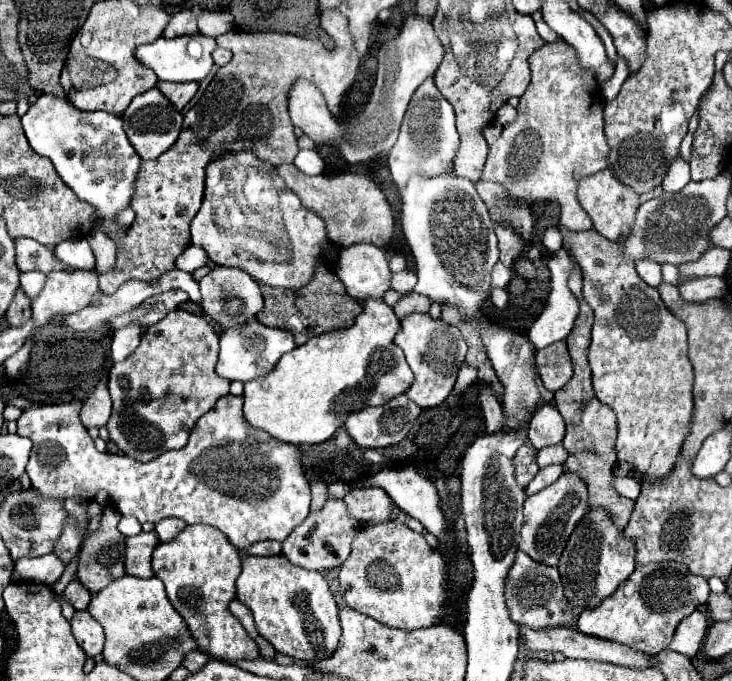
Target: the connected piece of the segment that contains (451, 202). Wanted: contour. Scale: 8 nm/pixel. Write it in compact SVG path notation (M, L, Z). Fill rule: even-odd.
M446 172L442 176L420 176L414 174L408 184L400 190L402 196L402 232L408 240L410 250L414 250L418 284L414 292L428 296L432 302L450 302L460 308L466 320L476 324L476 314L482 310L486 296L490 294L490 272L498 262L498 240L494 234L494 222L488 214L486 204L476 192L474 182Z

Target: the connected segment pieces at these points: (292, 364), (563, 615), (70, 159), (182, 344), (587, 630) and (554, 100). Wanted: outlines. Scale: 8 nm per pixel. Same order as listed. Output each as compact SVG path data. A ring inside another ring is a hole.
M366 300L364 312L348 330L334 330L310 338L306 344L284 354L276 368L264 376L258 376L244 384L244 418L250 426L268 432L272 438L286 444L320 444L326 442L354 410L366 406L382 406L388 400L404 394L414 375L402 348L394 344L394 336L400 330L400 320L382 300Z
M520 550L516 552L514 564L510 566L510 572L506 576L504 596L506 596L506 608L510 612L510 618L516 624L530 624L530 628L548 628L552 624L570 626L574 622L572 620L574 616L570 612L570 606L566 604L564 592L562 592L558 568L540 564Z
M46 94L38 96L22 116L22 126L32 150L52 160L66 186L70 186L80 200L98 208L96 224L100 224L112 240L120 240L124 230L118 230L114 216L130 204L142 162L122 130L122 118L108 112L82 112L66 98Z
M172 310L172 312L170 312L166 318L162 318L158 324L146 328L146 332L144 332L144 336L142 336L142 340L140 340L140 346L138 346L126 360L114 364L112 370L110 370L108 388L110 388L110 396L112 396L114 406L112 406L112 418L108 420L106 426L108 426L108 430L110 430L112 442L114 442L126 456L130 456L130 458L134 458L134 460L140 460L140 462L150 462L150 460L158 458L160 454L164 454L164 452L168 452L168 450L180 450L180 448L184 448L184 446L188 444L188 436L190 436L194 424L198 422L198 418L200 418L202 414L210 412L210 410L214 408L214 404L218 402L218 398L226 396L228 390L230 390L230 382L228 382L228 380L222 380L222 378L214 372L216 362L218 362L218 334L214 332L214 328L208 324L208 320L206 320L204 316L196 316L196 314L190 314L190 312L186 312L186 310Z
M648 564L636 566L632 576L598 608L580 614L578 632L602 640L620 642L632 650L654 654L668 648L678 622L708 602L708 582L702 576L690 574L684 564Z
M556 40L544 44L530 58L532 82L518 106L518 120L508 124L490 146L482 180L504 186L504 194L518 202L572 200L576 216L584 214L578 204L578 180L604 170L608 144L604 136L604 98L594 76L578 72L578 56L570 44Z

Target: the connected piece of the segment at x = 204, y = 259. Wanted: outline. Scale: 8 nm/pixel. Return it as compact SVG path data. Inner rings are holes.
M190 244L182 252L182 256L176 260L176 268L200 268L200 266L206 266L206 264L208 264L208 254L194 244Z

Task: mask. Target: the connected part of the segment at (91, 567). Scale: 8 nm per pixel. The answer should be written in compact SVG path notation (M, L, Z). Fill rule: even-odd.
M106 506L104 514L110 514L114 516L114 520L110 518L102 518L98 530L94 530L86 540L84 540L84 546L80 550L80 560L78 560L78 580L92 592L100 592L106 584L110 584L112 580L116 578L122 578L124 576L124 536L118 532L116 524L118 524L118 512L116 508L112 506Z

